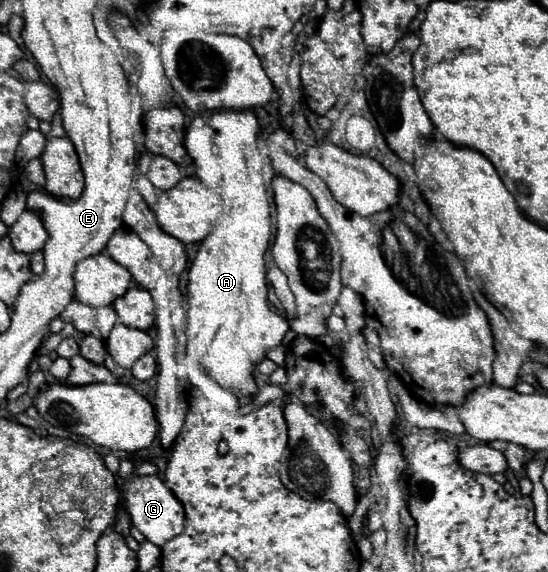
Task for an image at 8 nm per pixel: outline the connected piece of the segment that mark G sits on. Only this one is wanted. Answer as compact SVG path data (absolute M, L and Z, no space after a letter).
M138 476L138 478L134 478L128 492L126 492L126 504L128 504L128 512L132 516L134 526L140 530L140 534L148 542L152 542L156 546L164 546L168 540L180 536L184 532L184 524L186 524L184 508L172 496L172 492L164 486L164 482L158 476Z

